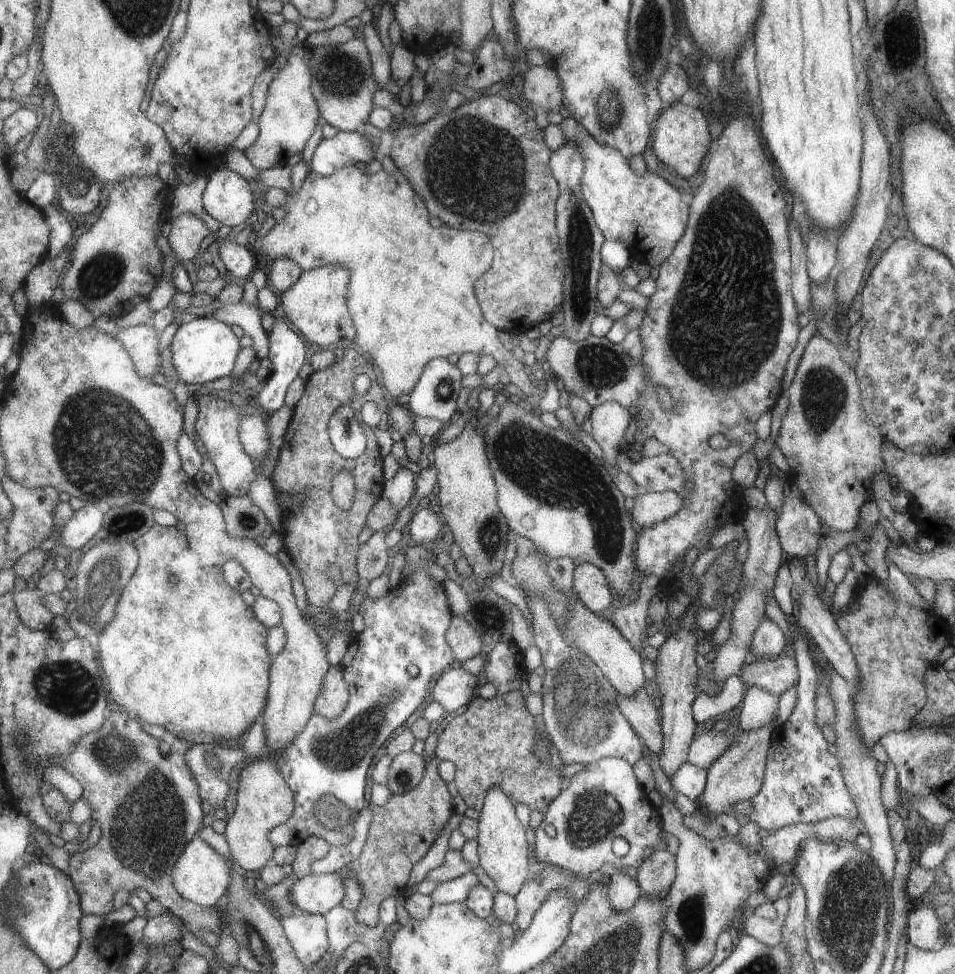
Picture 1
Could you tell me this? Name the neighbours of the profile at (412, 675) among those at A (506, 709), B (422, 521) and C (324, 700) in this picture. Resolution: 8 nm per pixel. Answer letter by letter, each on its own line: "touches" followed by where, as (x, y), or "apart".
A: apart
B: touches (413, 542)
C: touches (334, 717)

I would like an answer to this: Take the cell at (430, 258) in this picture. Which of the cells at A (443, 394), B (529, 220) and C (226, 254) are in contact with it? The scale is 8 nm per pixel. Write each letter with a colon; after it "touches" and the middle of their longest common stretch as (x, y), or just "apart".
A: touches (422, 371)
B: touches (482, 273)
C: touches (253, 249)

